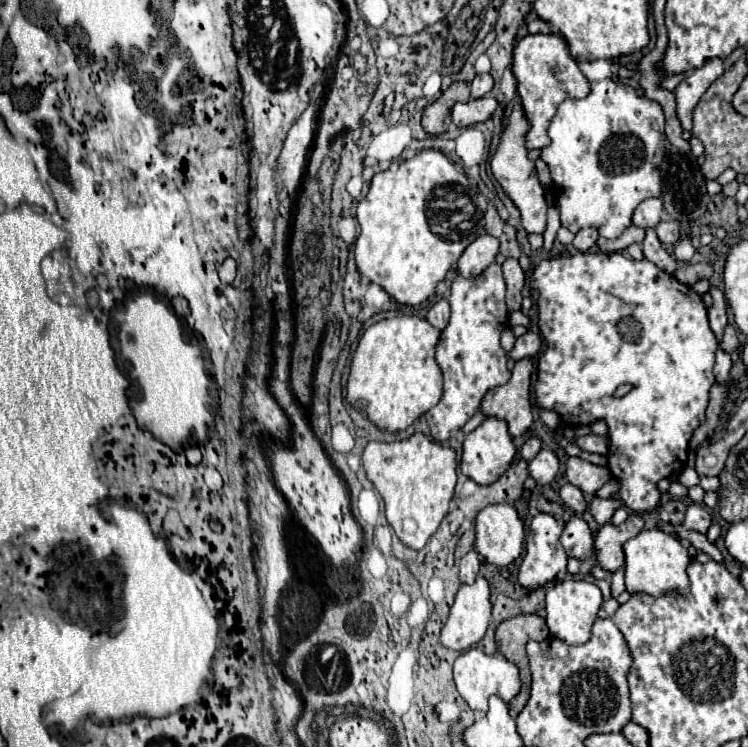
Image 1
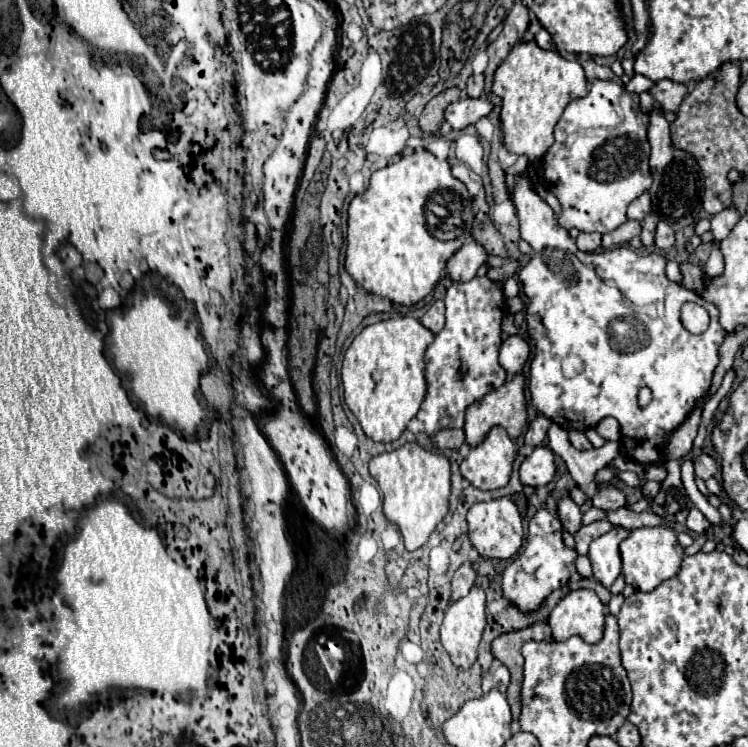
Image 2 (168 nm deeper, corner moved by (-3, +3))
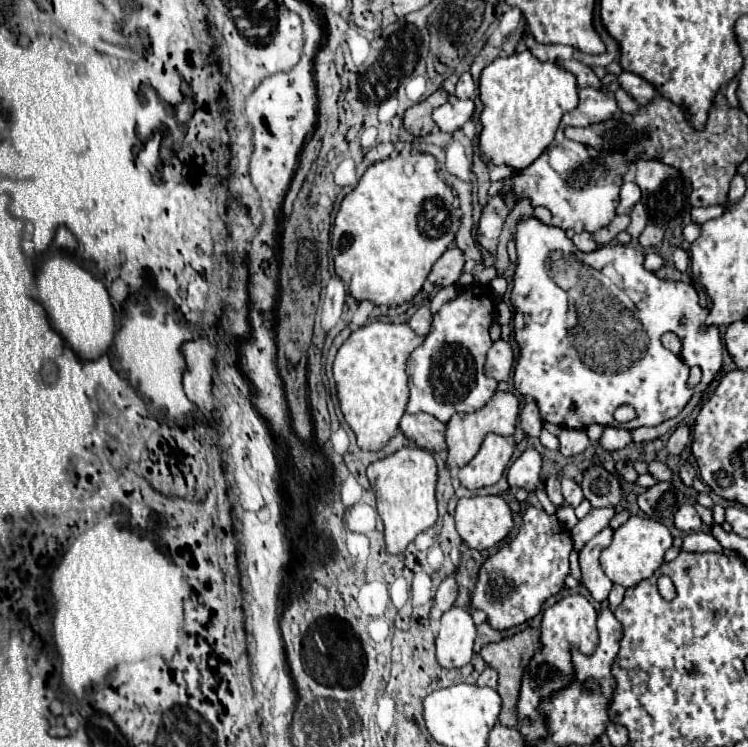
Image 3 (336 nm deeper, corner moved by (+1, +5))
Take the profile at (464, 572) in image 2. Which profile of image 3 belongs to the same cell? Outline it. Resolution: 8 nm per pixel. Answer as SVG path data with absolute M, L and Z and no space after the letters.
M448 576L436 590L436 596L434 596L434 606L430 610L430 620L440 620L440 616L452 608L454 600L458 596L458 584L454 580L454 576Z

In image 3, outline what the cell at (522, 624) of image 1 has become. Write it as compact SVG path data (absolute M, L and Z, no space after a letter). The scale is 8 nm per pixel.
M526 628L526 630L522 630L522 634L514 634L496 644L486 644L480 652L484 662L498 672L498 694L502 698L502 710L498 714L498 722L502 726L516 726L516 702L518 702L518 694L520 694L520 678L522 678L524 666L530 662L532 654L536 654L536 648L540 648L538 628Z

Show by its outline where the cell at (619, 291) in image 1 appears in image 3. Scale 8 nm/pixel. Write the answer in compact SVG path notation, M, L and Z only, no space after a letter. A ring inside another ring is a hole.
M528 218L528 220L520 220L518 222L518 228L516 228L516 248L518 248L518 264L516 264L516 272L514 272L514 286L512 286L512 292L510 292L510 300L512 300L512 306L514 306L514 318L512 318L512 324L514 324L514 340L518 344L518 362L516 362L516 368L514 368L514 386L516 390L522 394L522 396L530 396L538 402L538 408L540 408L540 416L544 422L550 422L550 424L558 424L562 428L572 428L572 430L582 430L582 428L588 428L590 424L600 424L600 426L616 426L612 414L614 410L620 406L620 404L632 404L634 410L636 410L636 418L628 424L622 424L624 428L628 430L634 430L638 426L658 426L662 424L664 420L668 418L674 418L682 412L682 408L688 404L688 400L692 398L692 394L698 394L698 392L704 392L706 386L712 382L712 378L716 376L716 372L720 370L722 366L722 338L720 338L720 330L716 326L710 328L710 332L700 332L700 326L704 324L706 316L708 316L708 308L702 308L698 304L698 294L694 290L692 284L686 284L686 282L668 282L668 280L660 280L658 276L654 276L654 272L648 272L644 270L642 262L644 262L644 254L632 246L624 246L624 244L606 244L590 254L584 254L580 250L576 250L574 242L566 238L566 234L556 228L556 226L546 226L542 222L538 222L536 218ZM616 274L622 276L622 284L616 286ZM638 288L638 290L636 290ZM612 294L614 294L614 302L612 302ZM612 308L614 308L614 318L612 318ZM664 332L676 332L678 338L682 340L682 360L678 356L674 356L670 350L666 350L660 342L660 336ZM570 358L570 366L568 368L562 368L562 362ZM690 366L700 366L702 368L702 380L696 388L688 388L686 386L686 380L688 380L688 370ZM570 404L576 404L574 410L570 410Z

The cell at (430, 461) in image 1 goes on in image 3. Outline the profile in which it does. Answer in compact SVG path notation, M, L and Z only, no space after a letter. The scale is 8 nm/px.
M406 446L382 460L368 466L368 480L378 500L378 514L384 522L386 552L400 554L416 538L416 534L434 526L436 512L436 462L430 452L422 448Z

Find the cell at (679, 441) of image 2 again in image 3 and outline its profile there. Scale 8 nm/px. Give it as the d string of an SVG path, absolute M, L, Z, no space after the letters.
M678 426L676 432L670 436L670 440L666 442L666 452L668 452L668 456L678 456L678 454L684 450L684 446L688 444L688 438L690 438L688 426Z

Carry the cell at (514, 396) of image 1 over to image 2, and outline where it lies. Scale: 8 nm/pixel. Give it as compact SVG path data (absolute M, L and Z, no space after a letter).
M516 374L510 382L502 384L500 388L492 390L488 396L476 400L474 404L468 406L468 412L466 412L466 424L464 424L464 432L466 432L466 442L472 446L472 444L478 444L486 434L488 434L488 428L500 424L508 430L508 436L516 438L524 426L526 426L526 418L528 418L528 412L526 412L526 396L524 396L524 384L526 384L526 378L524 374Z

